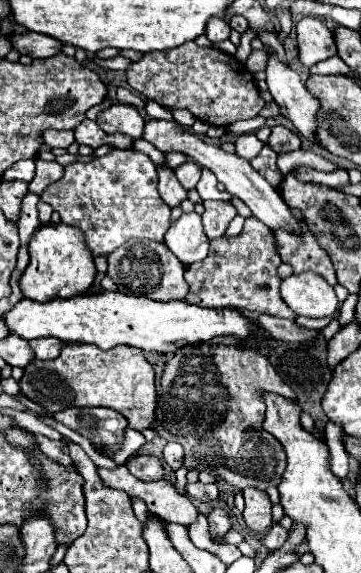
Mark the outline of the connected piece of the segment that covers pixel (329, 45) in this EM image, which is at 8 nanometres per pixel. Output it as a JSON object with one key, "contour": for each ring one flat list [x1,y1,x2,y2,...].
{"contour":[[311,16,297,22,297,46,299,46,299,60,305,66,313,66,337,54,333,32,319,18]]}

